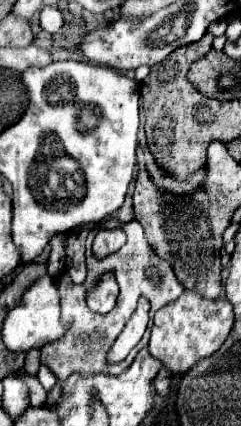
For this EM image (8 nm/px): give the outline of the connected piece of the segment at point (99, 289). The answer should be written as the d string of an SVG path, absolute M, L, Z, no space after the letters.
M106 271L100 275L100 279L94 283L92 289L88 289L88 307L96 313L108 313L116 305L118 297L118 283L114 277L114 271Z

